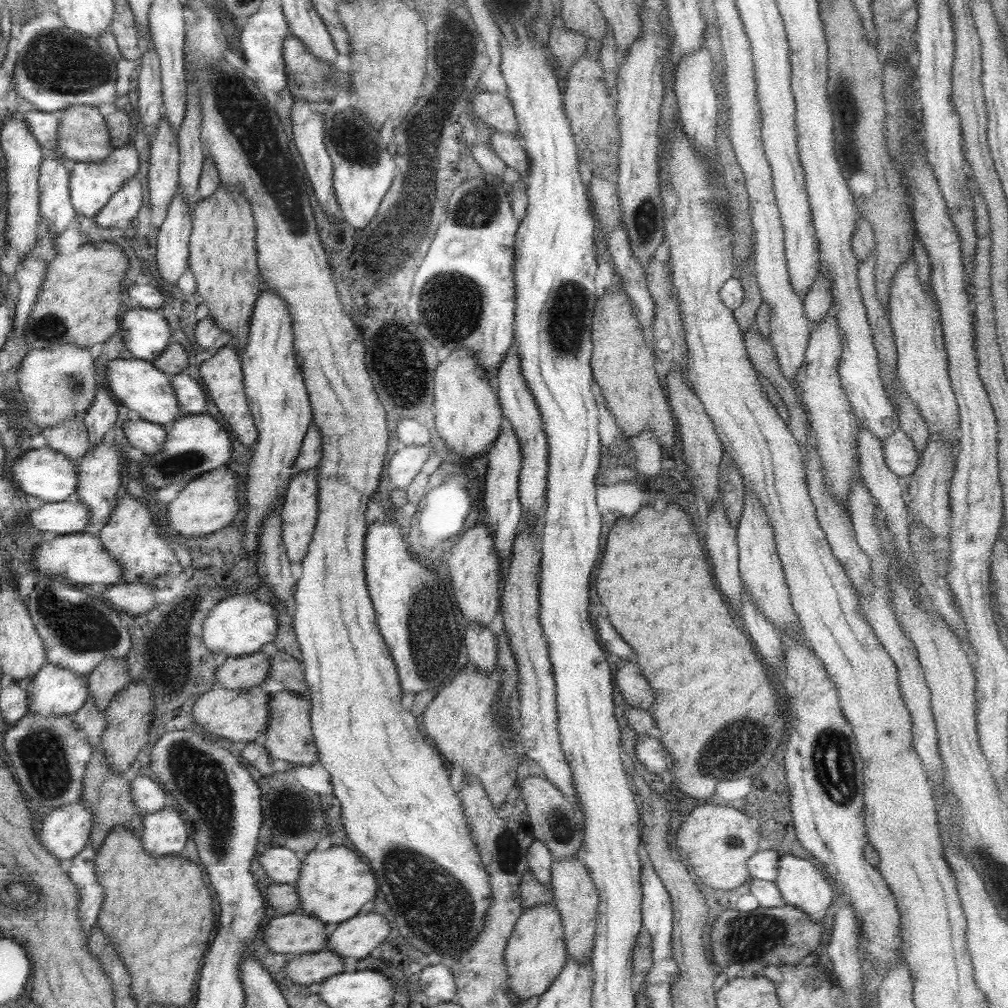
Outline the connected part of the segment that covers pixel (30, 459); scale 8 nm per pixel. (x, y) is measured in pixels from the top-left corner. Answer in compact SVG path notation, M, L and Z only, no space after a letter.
M44 446L38 449L30 448L19 455L11 464L8 479L19 488L22 496L33 496L43 502L61 502L67 497L74 497L74 490L77 484L76 467L68 457Z

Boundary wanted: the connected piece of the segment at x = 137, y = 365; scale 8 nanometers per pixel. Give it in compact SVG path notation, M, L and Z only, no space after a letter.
M129 356L126 359L110 360L105 364L105 380L111 397L127 408L132 417L166 427L178 418L179 407L170 385L170 376L153 366L150 361Z

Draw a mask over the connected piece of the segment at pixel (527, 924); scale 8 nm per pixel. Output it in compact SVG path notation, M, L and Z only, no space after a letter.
M550 904L527 908L517 917L513 930L508 936L504 951L504 967L508 976L508 987L517 998L527 1000L540 996L560 973L566 959L562 939L560 916Z

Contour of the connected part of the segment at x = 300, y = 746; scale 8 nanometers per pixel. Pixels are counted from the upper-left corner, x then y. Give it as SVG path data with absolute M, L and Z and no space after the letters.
M278 691L271 694L268 700L268 721L265 729L263 747L270 761L283 760L292 765L311 766L317 760L317 750L313 746L310 731L310 704L307 699L300 699L299 694Z

